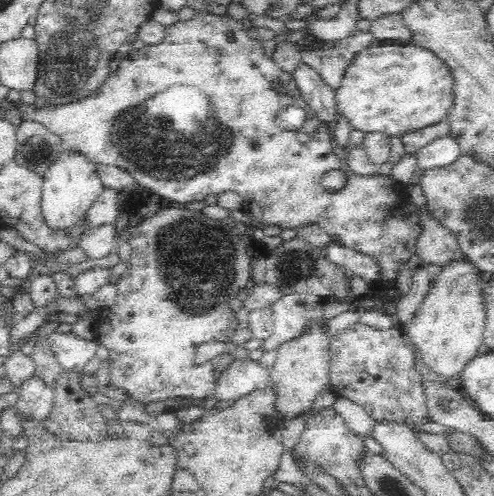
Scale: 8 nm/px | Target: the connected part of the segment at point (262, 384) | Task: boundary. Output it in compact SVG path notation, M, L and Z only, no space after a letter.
M236 358L221 373L214 392L214 397L218 400L237 401L254 391L270 387L270 370L261 366L258 361L240 361Z

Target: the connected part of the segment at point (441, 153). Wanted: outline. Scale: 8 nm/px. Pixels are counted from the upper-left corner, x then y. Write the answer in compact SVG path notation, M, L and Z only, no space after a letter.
M440 137L423 146L414 153L417 160L417 168L430 170L430 168L442 168L448 166L461 155L461 148L456 139L452 137Z

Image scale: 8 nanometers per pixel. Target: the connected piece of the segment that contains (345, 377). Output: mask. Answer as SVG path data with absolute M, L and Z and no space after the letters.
M352 324L333 335L329 340L329 385L337 398L347 398L362 405L368 414L380 423L398 423L404 416L411 422L429 422L424 381L416 372L415 351L408 343L401 328L375 330L364 324Z

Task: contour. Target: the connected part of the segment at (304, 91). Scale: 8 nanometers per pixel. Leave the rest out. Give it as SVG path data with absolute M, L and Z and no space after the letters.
M304 63L293 74L299 93L307 106L314 112L314 116L329 130L336 128L338 119L335 106L334 89L326 86L314 70L306 67Z

